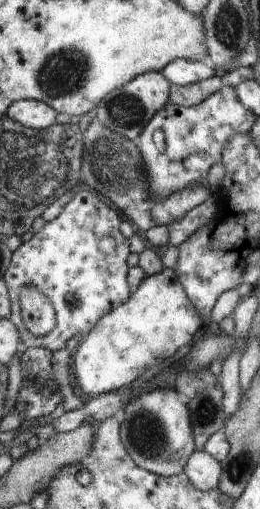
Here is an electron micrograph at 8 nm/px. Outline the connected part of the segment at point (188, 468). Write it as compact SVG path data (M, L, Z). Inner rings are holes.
M203 449L194 450L183 471L196 489L210 491L217 489L221 481L221 463Z

